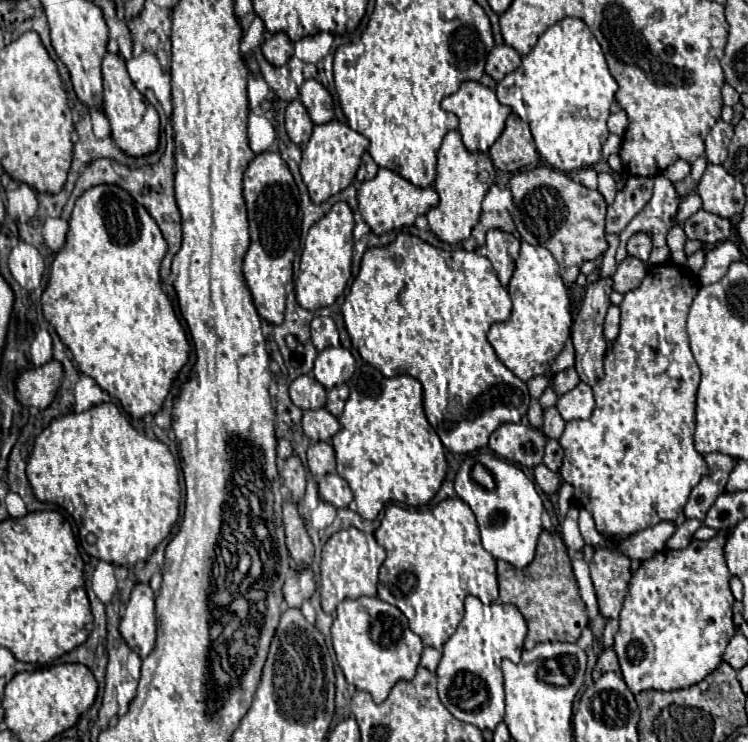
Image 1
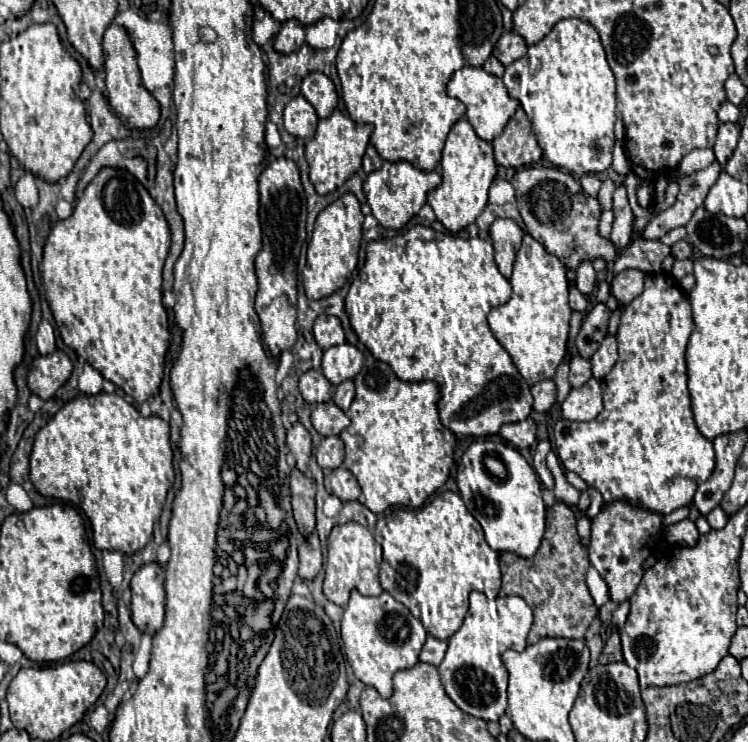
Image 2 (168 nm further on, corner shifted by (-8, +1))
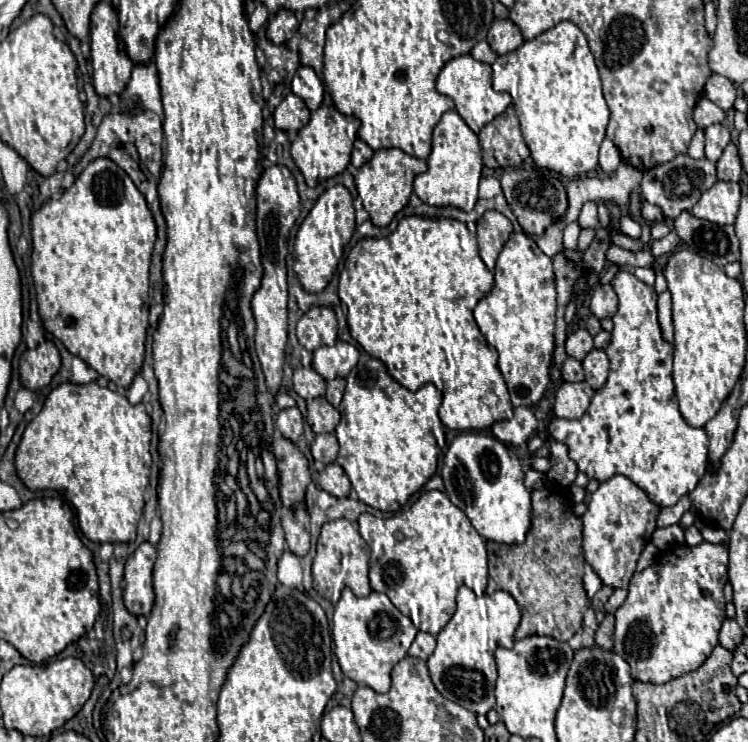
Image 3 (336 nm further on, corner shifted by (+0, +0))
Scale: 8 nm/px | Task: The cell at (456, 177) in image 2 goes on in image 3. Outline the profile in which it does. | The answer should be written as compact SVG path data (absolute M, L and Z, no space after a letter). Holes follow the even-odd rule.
M456 110L446 112L434 128L432 154L428 156L428 172L418 174L414 180L416 196L428 206L456 206L472 212L478 200L478 182L482 174L482 148L478 136L468 128Z

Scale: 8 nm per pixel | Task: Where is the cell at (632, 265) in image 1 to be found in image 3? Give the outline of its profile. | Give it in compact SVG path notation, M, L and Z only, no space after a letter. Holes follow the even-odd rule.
M600 284L596 286L592 300L590 300L590 310L594 316L598 318L612 318L616 314L618 308L618 300L616 300L616 292L612 288L612 284Z

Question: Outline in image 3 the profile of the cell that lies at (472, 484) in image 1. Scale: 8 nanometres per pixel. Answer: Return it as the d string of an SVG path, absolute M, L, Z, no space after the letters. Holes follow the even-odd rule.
M462 432L450 444L444 464L442 480L452 504L456 504L486 540L498 544L522 544L532 524L530 490L524 486L522 462L506 444L490 434Z

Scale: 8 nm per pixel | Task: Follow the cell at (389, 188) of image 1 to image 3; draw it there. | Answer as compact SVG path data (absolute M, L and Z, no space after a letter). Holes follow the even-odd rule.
M384 148L384 150L374 152L372 160L366 162L354 178L358 196L362 198L362 204L368 210L374 226L388 226L392 222L392 218L408 204L408 200L412 196L414 178L426 170L428 170L426 160L408 156L406 152L402 152L398 148Z

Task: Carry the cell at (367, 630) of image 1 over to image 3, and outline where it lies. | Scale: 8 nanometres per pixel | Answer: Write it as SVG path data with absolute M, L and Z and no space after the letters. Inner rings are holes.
M344 588L335 605L332 640L344 676L356 684L370 686L380 694L386 694L390 690L390 670L408 654L408 648L414 642L416 634L418 628L388 600L386 594L372 592L366 598L358 598L350 588Z

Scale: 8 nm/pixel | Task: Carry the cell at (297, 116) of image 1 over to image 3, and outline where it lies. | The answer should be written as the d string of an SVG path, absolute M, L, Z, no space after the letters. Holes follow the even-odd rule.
M288 94L276 108L274 112L274 124L278 130L286 132L286 134L298 134L300 128L304 128L304 124L308 124L310 120L310 110L306 108L306 104L294 96Z

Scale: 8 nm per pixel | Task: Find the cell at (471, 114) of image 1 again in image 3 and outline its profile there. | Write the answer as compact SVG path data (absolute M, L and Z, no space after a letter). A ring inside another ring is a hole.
M470 54L448 60L444 64L438 80L436 80L436 88L438 88L440 94L450 96L454 100L456 112L472 128L474 134L478 134L480 128L484 128L484 124L492 122L496 116L500 116L500 112L504 112L512 104L512 96L508 92L496 92L492 88L492 68L490 68L490 64L476 62Z

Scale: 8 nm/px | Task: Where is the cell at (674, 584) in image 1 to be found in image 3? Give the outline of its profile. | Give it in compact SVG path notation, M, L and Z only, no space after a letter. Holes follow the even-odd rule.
M700 542L698 546L678 546L670 552L690 552L686 558L678 556L678 560L674 562L656 562L650 568L642 570L642 572L634 572L632 580L630 580L630 588L628 588L628 598L626 602L616 610L616 632L614 632L614 652L620 654L632 668L632 678L640 680L640 682L652 682L652 684L666 684L672 678L678 678L682 674L694 672L696 668L700 668L704 664L704 660L712 654L714 646L718 646L718 632L722 628L722 620L724 620L724 586L728 582L728 544L720 542L720 544L712 544L712 542Z

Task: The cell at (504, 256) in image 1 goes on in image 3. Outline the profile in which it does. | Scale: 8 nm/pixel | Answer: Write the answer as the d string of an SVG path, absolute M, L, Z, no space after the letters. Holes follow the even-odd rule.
M490 210L478 220L478 244L480 244L480 258L492 272L500 254L500 248L504 248L506 240L512 234L512 222L496 212Z

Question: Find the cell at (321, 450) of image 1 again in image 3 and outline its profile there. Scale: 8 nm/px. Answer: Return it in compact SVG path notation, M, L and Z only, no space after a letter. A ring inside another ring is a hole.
M318 434L310 446L312 456L320 464L332 464L338 456L338 440L334 434Z

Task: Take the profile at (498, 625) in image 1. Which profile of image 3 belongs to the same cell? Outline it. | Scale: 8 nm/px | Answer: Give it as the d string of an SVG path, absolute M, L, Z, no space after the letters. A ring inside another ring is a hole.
M460 586L456 602L456 614L436 636L438 646L428 658L430 678L444 698L474 714L486 716L494 708L494 684L498 678L494 650L498 646L514 646L514 632L520 624L520 608L516 600L508 596L508 592L494 592L492 596L478 598L466 586Z

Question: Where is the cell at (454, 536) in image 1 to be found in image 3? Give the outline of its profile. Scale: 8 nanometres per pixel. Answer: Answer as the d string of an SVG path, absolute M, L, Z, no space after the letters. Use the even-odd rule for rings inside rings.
M430 490L424 492L410 508L378 518L368 512L358 518L360 534L370 546L370 586L376 592L384 592L396 608L404 608L406 616L419 631L438 634L444 624L456 612L456 592L460 586L468 586L476 596L482 596L488 586L488 566L486 566L486 540L472 528L466 514L456 508L444 492Z

